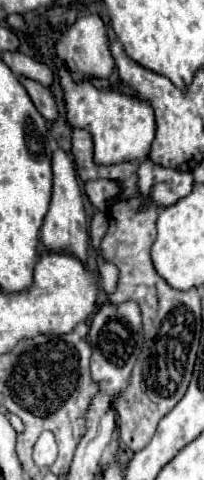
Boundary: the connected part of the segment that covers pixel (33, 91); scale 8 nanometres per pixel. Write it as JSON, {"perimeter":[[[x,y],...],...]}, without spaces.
{"perimeter":[[[21,76],[19,82],[25,86],[31,102],[41,112],[41,116],[47,118],[47,120],[55,120],[57,118],[57,106],[55,106],[55,100],[53,100],[49,88],[45,88],[43,84],[39,84],[39,82],[31,80],[31,78],[25,78],[25,76]]]}

